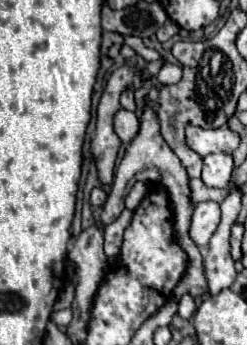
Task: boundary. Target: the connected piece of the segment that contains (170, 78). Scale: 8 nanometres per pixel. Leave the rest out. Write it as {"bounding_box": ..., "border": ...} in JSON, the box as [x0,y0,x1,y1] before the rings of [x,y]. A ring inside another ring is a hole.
{"bounding_box":[157,58,181,84],"border":[[[161,58],[161,70],[157,74],[157,80],[161,80],[163,84],[177,84],[181,80],[181,68]]]}

